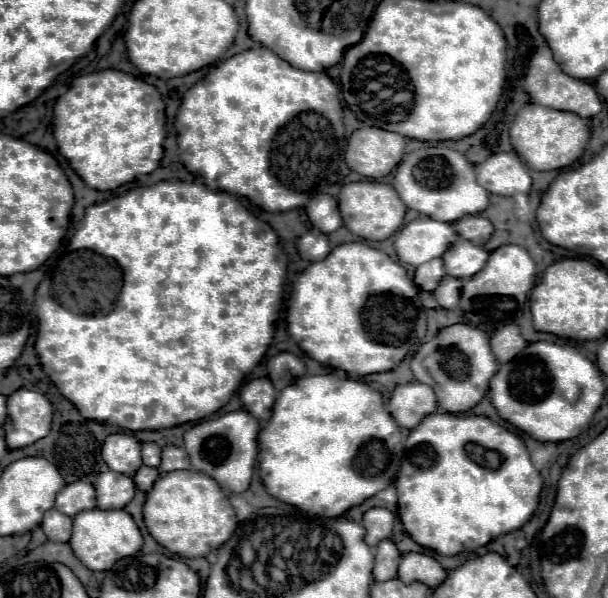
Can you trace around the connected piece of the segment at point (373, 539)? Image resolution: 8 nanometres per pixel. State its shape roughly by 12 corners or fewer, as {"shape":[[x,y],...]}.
{"shape":[[373,507],[363,515],[365,543],[375,547],[393,529],[393,513]]}

